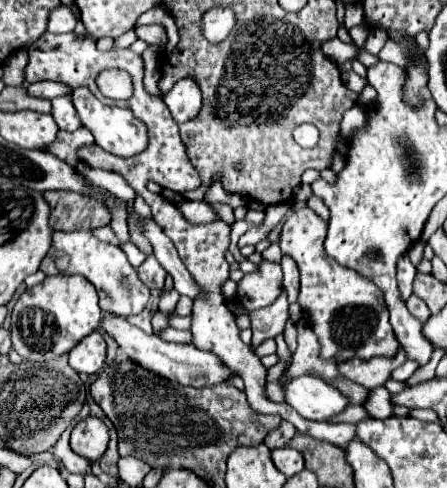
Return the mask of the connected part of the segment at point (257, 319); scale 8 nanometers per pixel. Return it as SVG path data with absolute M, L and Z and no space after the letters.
M281 285L281 295L277 297L277 301L271 305L271 307L265 307L265 309L257 309L256 311L248 311L242 307L236 307L235 314L245 313L251 319L251 329L253 329L253 339L251 339L251 349L255 351L265 339L269 337L275 337L283 331L285 327L285 321L289 317L287 313L287 295L285 295L285 289Z

